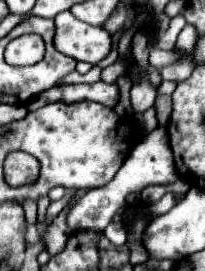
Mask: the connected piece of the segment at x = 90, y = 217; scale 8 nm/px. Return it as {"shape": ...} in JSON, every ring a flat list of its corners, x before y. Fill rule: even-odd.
{"shape":[[156,128,150,134,146,134,130,150,128,158,124,160,122,168,118,170,118,174,114,176,112,182,108,182,102,188,88,190,88,194,84,194,82,198,78,198,74,202,74,206,66,214,66,224,72,232,78,232,78,230,102,232,112,222,112,216,118,212,118,208,124,206,128,194,142,192,146,186,152,186,152,184,172,184,176,180,178,180,178,174,174,170,174,158,172,158,172,152,170,152,166,128]]}

